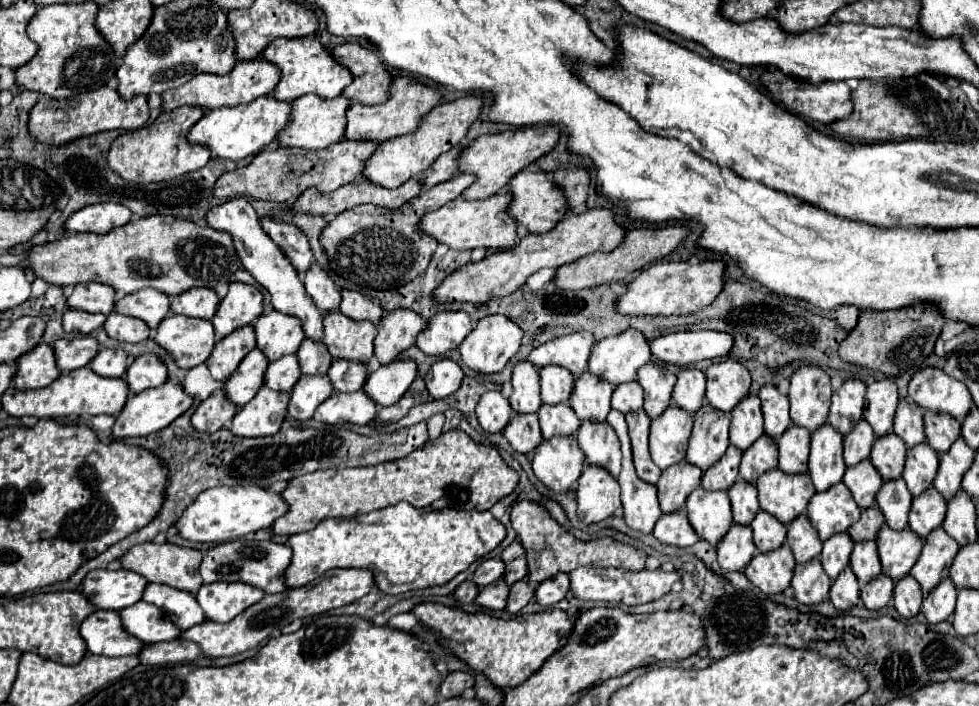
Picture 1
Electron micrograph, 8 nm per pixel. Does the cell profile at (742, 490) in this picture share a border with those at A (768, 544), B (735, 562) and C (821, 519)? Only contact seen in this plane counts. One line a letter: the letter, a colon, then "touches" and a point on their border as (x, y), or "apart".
A: touches (754, 516)
B: touches (740, 524)
C: apart

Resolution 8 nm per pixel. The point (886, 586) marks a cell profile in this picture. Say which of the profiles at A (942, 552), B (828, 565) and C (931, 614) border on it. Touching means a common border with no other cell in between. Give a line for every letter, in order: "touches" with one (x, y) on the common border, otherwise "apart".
A: apart
B: apart
C: apart

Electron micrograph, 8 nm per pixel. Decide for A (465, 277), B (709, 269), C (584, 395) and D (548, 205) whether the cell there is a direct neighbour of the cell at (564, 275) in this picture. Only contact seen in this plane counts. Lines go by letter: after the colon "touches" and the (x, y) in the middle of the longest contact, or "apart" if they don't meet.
A: touches (595, 251)
B: touches (651, 263)
C: apart
D: apart

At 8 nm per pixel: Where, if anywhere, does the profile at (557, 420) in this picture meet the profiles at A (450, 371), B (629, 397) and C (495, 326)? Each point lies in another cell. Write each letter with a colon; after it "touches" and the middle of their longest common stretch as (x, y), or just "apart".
A: apart
B: apart
C: apart

